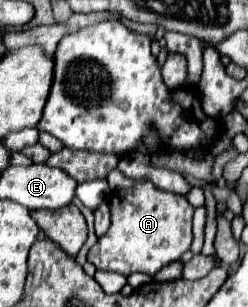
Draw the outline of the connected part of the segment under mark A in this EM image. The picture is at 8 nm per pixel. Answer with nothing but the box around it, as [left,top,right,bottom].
[87,182,193,276]

